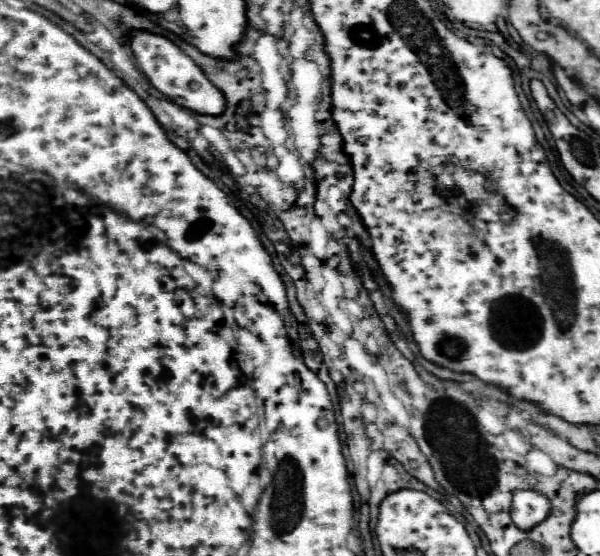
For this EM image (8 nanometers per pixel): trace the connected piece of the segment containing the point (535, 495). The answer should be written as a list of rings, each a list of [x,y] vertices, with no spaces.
[[[515,490],[511,504],[513,524],[527,532],[551,514],[551,502],[537,490]]]

